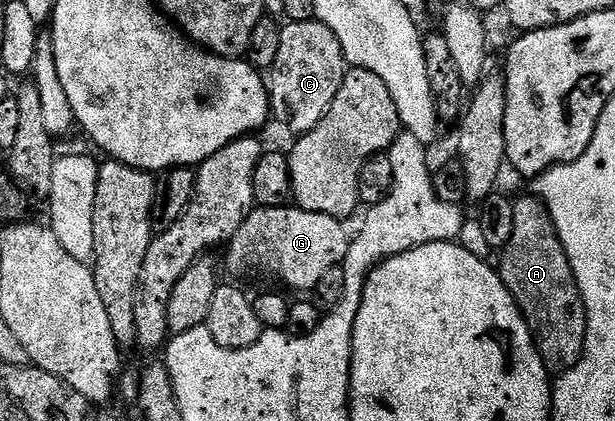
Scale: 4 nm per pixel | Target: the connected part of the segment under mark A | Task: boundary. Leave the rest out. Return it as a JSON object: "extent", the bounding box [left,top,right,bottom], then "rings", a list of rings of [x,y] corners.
{"extent":[499,194,587,372],"rings":[[[534,194],[513,203],[513,238],[502,249],[499,276],[527,319],[537,350],[548,372],[568,372],[583,356],[587,337],[587,311],[577,278],[547,205]]]}

